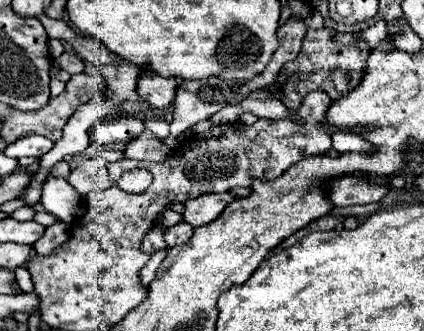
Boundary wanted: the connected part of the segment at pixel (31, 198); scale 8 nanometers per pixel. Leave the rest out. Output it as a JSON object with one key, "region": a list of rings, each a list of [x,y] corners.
{"region":[[[119,60],[117,64],[107,64],[107,66],[99,66],[99,68],[101,68],[101,74],[103,74],[103,78],[105,78],[105,82],[107,82],[105,96],[95,96],[95,98],[89,100],[87,104],[79,106],[79,108],[75,110],[75,114],[69,118],[69,122],[65,124],[63,136],[59,138],[59,142],[55,142],[53,148],[41,158],[39,168],[37,168],[37,172],[35,172],[31,184],[29,184],[29,188],[23,190],[21,196],[19,196],[19,200],[27,202],[29,206],[39,204],[39,200],[41,200],[41,190],[43,190],[41,184],[49,178],[49,170],[51,170],[57,162],[61,162],[63,156],[67,156],[67,154],[71,154],[71,156],[73,156],[73,154],[79,154],[79,152],[83,152],[83,150],[89,146],[89,128],[91,128],[93,124],[97,124],[97,122],[101,122],[101,120],[107,120],[107,118],[119,114],[119,110],[121,110],[121,106],[123,106],[125,102],[141,102],[141,98],[139,98],[139,94],[137,94],[139,66],[135,66],[135,64],[131,66],[129,62]]]}

